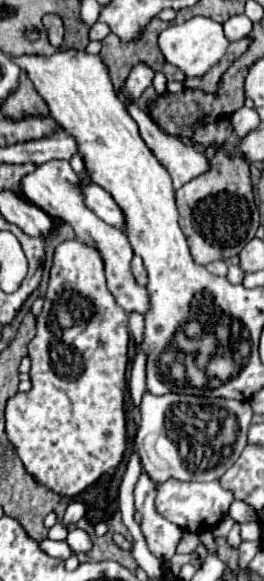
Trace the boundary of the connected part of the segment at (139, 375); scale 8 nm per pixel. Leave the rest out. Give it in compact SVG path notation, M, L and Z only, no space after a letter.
M137 353L135 361L133 361L133 369L131 369L131 379L129 379L129 391L131 391L131 399L135 409L139 409L141 405L141 397L145 393L145 353Z

